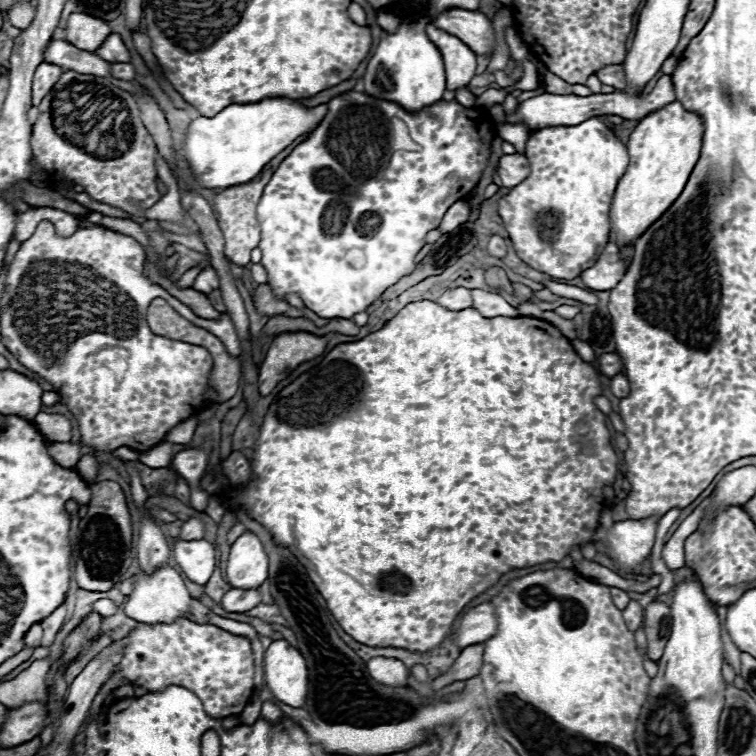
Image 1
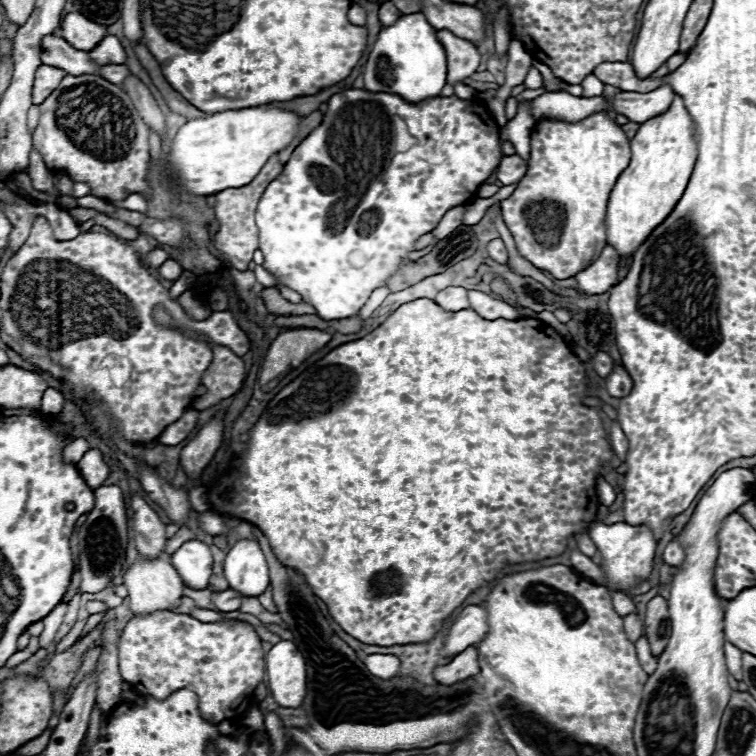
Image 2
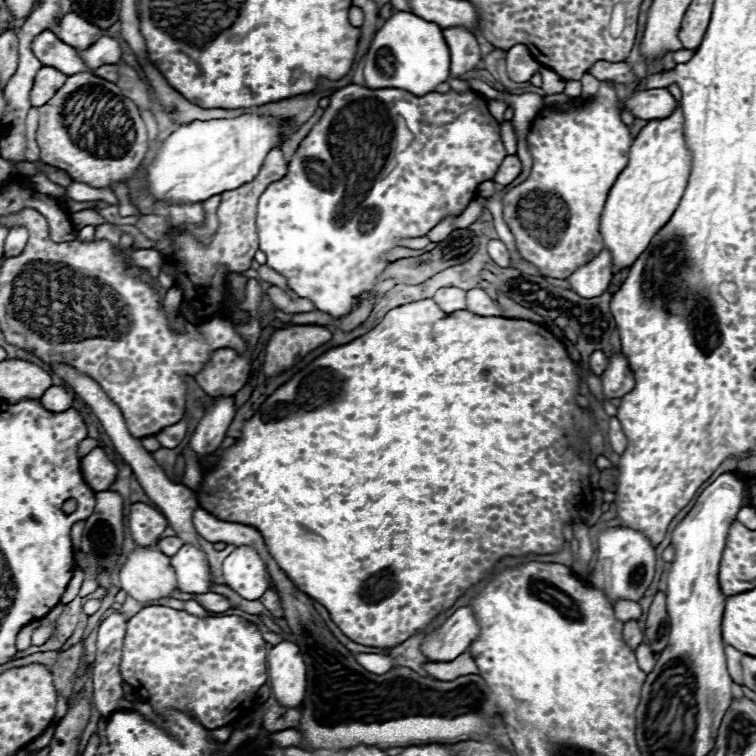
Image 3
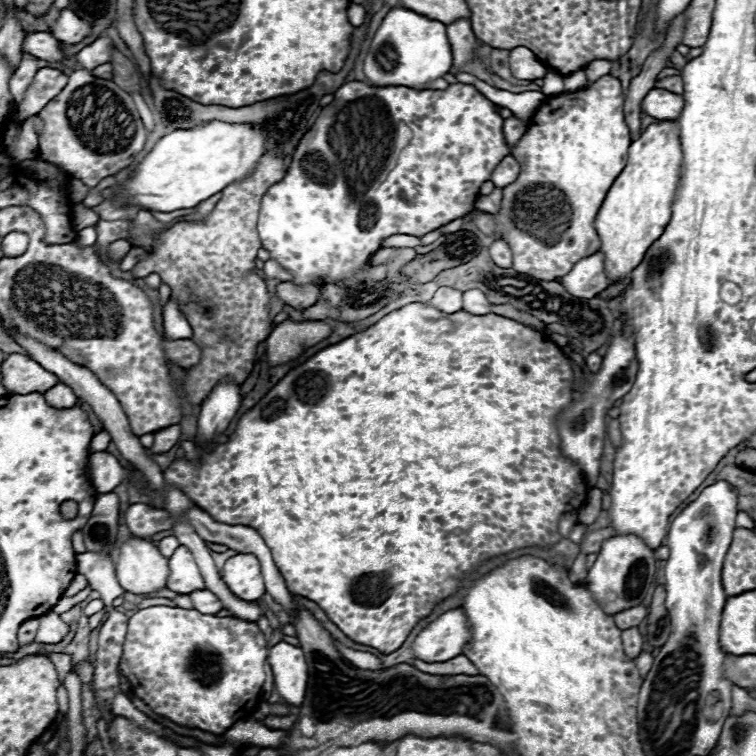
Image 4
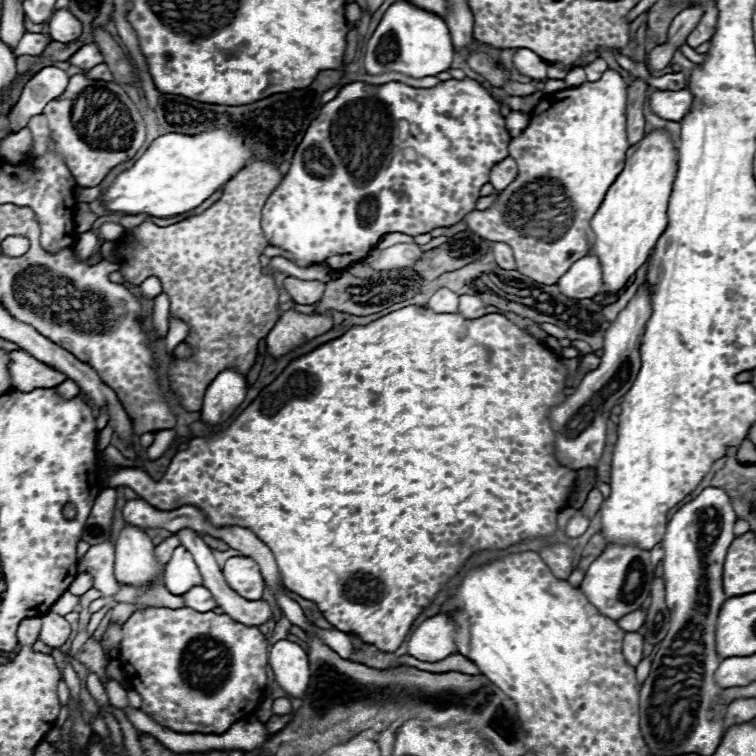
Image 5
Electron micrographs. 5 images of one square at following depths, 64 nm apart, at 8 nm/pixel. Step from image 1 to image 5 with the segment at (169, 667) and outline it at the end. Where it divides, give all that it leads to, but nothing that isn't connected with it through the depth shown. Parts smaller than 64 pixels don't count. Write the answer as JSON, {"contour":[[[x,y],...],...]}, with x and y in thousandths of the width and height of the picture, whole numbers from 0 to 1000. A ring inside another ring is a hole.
{"contour":[[[193,804],[164,823],[164,844],[156,873],[161,876],[175,910],[188,921],[193,942],[209,958],[251,971],[296,971],[310,955],[331,947],[352,907],[354,849],[339,828],[320,828],[299,812],[259,810],[251,804]]]}

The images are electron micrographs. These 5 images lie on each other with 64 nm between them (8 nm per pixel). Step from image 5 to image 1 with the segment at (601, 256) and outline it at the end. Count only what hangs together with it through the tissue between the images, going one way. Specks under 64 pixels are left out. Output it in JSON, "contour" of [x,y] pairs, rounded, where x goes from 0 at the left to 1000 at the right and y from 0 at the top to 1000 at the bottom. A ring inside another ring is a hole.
{"contour":[[[897,132],[865,146],[836,172],[828,196],[833,220],[820,235],[810,265],[807,315],[817,325],[836,323],[857,299],[862,299],[905,251],[905,243],[923,214],[929,196],[929,156],[902,143]]]}

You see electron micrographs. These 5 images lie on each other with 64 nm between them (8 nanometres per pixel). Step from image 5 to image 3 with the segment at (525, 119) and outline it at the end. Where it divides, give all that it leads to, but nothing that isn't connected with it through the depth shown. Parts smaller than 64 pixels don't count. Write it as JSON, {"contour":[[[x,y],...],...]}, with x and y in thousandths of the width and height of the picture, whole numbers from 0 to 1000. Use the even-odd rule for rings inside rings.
{"contour":[[[667,161],[664,164],[664,185],[667,185],[667,196],[672,204],[683,201],[683,177],[677,172],[677,161]]]}

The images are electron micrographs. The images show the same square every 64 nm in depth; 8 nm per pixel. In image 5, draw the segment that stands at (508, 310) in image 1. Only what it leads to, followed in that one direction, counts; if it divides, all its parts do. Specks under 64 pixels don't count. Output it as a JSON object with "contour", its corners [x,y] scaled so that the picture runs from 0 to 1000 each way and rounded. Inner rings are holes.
{"contour":[[[611,389],[606,413],[616,421],[635,421],[643,415],[643,402],[635,397],[635,389]]]}

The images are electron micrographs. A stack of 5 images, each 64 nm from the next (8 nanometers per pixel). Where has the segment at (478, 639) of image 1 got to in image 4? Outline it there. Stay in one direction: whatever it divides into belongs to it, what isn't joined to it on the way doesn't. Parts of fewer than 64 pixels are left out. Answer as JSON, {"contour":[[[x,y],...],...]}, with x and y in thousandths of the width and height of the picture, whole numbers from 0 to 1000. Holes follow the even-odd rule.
{"contour":[[[611,804],[585,812],[566,825],[548,849],[550,870],[561,876],[590,876],[611,862],[611,854],[624,844],[624,828]]]}

